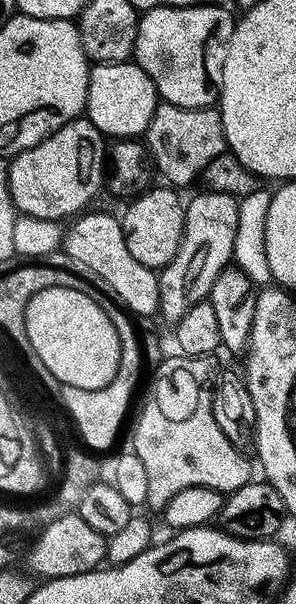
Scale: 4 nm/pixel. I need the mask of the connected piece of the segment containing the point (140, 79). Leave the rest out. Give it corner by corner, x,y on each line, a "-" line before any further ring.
135,62
93,63
88,70
86,118
108,138
140,138
154,118
158,93
154,82

